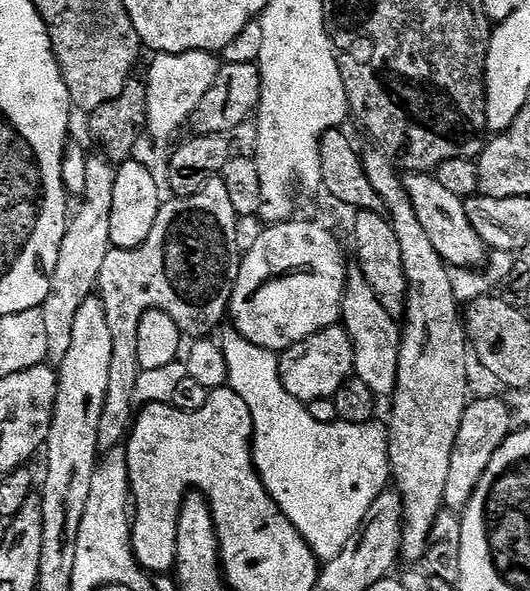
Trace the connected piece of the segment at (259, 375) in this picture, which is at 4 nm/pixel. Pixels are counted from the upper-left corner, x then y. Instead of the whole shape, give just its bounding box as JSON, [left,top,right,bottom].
[220,333,392,560]

